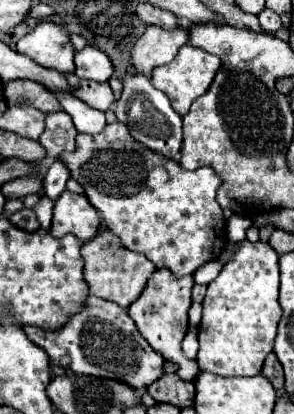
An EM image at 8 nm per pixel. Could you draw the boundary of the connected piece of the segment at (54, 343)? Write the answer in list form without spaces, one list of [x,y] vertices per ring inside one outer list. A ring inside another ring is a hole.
[[[94,295],[88,297],[82,313],[70,317],[70,321],[60,331],[24,327],[24,333],[34,345],[48,353],[52,365],[66,367],[68,357],[68,367],[76,375],[114,379],[126,383],[132,389],[148,389],[164,375],[166,359],[148,345],[148,341],[136,329],[134,321],[128,317],[126,309],[120,309],[120,305]]]

